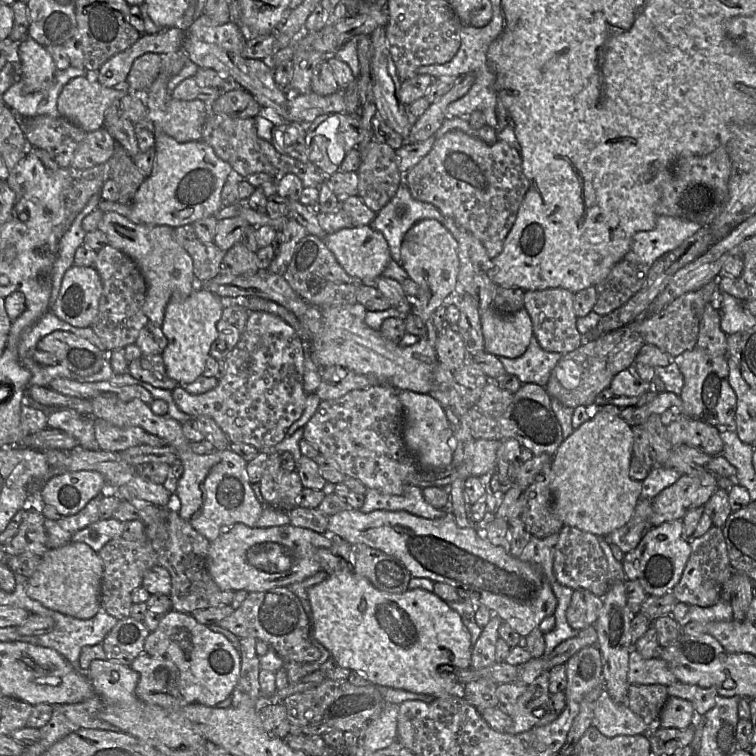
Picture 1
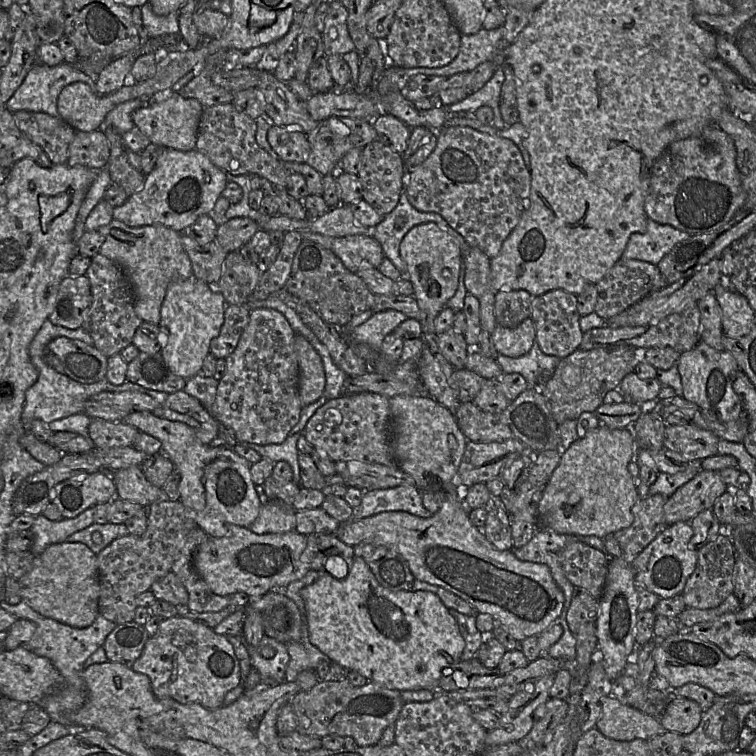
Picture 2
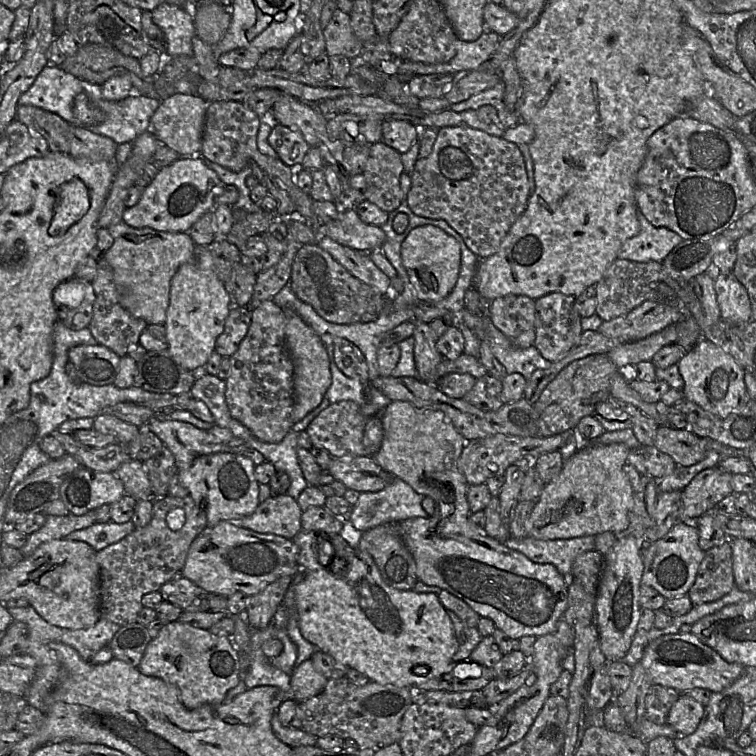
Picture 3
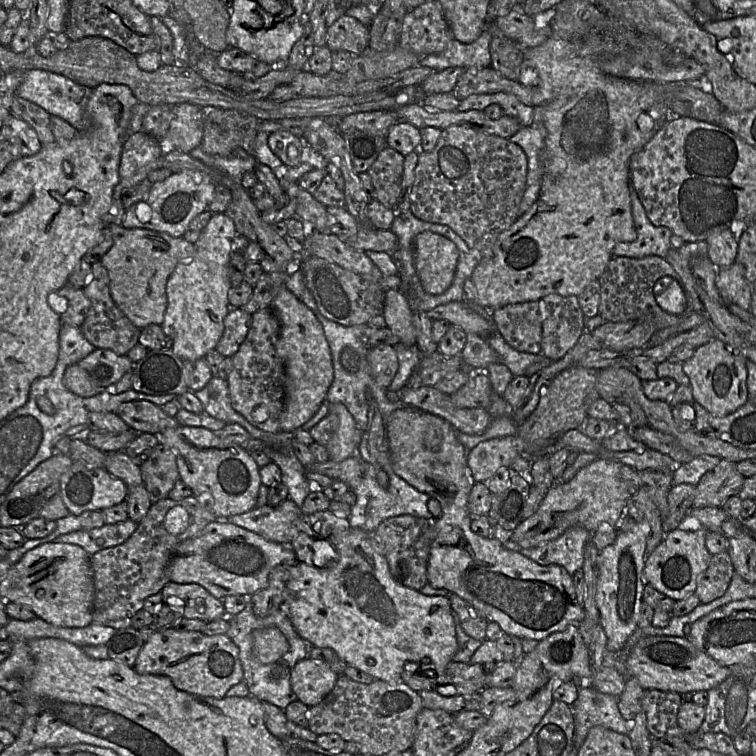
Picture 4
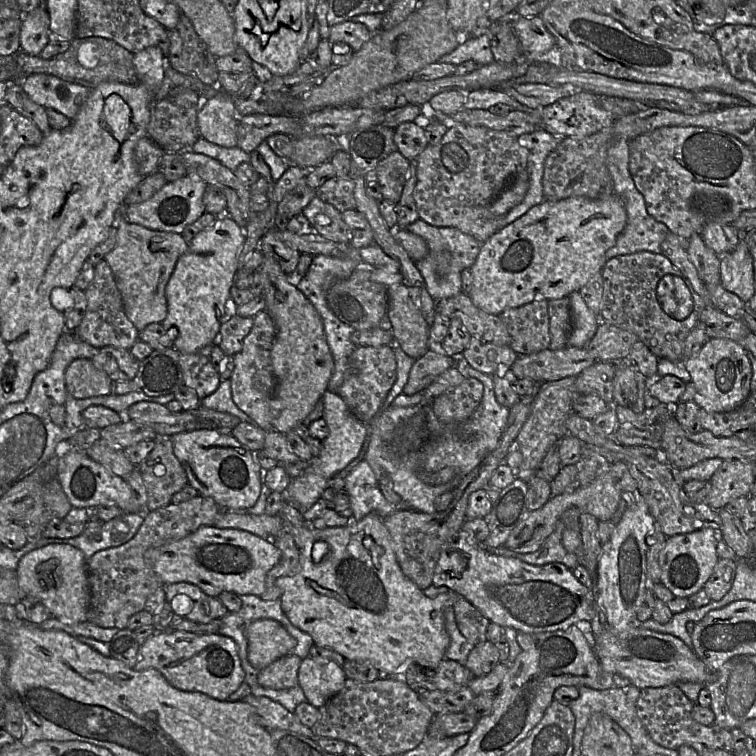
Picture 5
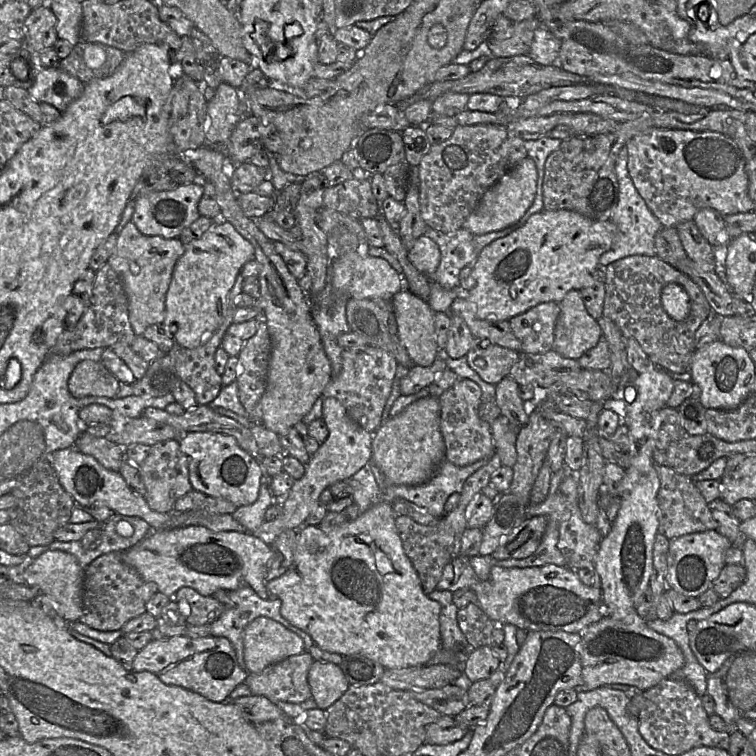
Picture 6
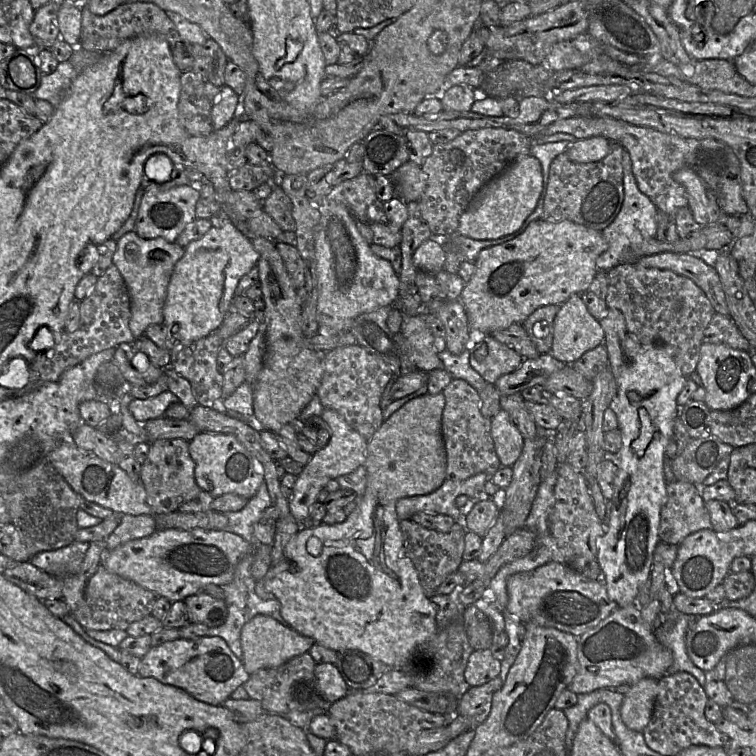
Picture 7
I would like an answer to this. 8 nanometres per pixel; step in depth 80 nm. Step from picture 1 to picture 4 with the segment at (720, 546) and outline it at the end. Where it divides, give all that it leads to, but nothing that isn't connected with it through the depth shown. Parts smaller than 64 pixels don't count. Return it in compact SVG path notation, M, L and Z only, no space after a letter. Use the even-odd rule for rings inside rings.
M728 551L712 555L708 568L698 577L694 592L701 604L707 604L723 596L734 573Z

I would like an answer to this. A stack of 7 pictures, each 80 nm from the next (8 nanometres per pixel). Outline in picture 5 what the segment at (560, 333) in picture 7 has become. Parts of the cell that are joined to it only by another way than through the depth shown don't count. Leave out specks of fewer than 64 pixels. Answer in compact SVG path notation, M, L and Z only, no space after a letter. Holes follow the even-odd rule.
M573 291L569 295L572 330L568 337L567 346L587 347L594 337L599 323L597 316L588 308L579 291Z

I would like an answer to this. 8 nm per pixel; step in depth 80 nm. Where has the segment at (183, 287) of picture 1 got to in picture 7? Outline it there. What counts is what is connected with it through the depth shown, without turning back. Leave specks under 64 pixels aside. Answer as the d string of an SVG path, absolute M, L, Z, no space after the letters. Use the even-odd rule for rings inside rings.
M136 231L124 234L116 241L113 265L119 270L130 296L129 328L135 338L144 335L146 328L163 323L163 306L167 287L175 264L183 257L185 248L162 237L141 238Z

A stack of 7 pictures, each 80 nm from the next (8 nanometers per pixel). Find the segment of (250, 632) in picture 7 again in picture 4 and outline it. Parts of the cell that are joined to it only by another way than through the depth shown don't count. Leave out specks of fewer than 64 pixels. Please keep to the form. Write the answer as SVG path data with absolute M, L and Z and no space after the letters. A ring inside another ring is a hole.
M275 627L256 629L252 633L253 654L262 664L279 663L289 650L289 644L282 632Z

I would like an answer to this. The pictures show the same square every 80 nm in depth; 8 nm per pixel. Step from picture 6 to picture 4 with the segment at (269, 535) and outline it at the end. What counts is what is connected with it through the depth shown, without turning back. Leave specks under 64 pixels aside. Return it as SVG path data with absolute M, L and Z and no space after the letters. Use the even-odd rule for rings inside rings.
M342 403L330 404L329 413L335 414L338 417L339 425L325 447L327 448L330 460L341 462L357 454L362 431L358 428L351 413Z

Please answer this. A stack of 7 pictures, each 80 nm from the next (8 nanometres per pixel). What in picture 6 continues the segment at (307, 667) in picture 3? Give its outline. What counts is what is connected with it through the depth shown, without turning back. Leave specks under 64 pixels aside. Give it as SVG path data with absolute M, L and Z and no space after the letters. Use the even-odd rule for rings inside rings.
M315 660L308 670L307 681L311 698L321 710L331 706L350 686L338 665Z

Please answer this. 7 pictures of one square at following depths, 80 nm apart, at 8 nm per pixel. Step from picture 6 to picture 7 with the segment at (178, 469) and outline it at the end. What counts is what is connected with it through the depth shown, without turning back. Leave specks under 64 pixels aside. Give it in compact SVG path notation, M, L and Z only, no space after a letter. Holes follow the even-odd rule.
M161 439L150 444L146 460L141 464L140 482L146 492L146 503L155 515L170 514L198 497L202 491L195 481L195 464L189 454L189 442Z

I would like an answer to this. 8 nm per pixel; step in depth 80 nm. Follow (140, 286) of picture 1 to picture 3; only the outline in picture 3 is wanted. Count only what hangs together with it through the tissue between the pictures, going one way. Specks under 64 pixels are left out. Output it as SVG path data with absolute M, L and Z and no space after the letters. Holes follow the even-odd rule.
M103 257L96 262L96 273L91 281L95 301L93 303L92 318L87 328L97 344L105 346L119 357L123 357L133 346L138 344L139 336L146 328L147 323L142 319L135 318L119 303L113 271L108 262Z

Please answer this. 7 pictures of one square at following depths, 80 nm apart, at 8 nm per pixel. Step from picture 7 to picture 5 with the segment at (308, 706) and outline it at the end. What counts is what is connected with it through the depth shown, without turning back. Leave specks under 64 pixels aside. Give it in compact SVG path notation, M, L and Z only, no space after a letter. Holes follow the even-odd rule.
M294 654L281 657L258 672L260 686L275 690L289 689L298 685L298 669L302 659Z

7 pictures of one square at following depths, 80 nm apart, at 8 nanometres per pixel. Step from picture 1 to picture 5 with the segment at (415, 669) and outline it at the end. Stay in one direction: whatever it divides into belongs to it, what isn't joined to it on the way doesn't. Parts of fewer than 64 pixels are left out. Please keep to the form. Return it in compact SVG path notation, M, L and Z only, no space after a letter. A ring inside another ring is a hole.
M291 502L285 503L279 511L279 517L282 519L282 529L292 534L294 542L299 550L299 571L293 575L282 576L276 580L276 585L281 591L281 608L293 626L307 633L313 639L314 645L322 648L331 649L345 659L364 661L372 664L378 669L382 677L400 676L404 667L416 666L423 669L423 673L427 669L436 670L439 663L445 658L445 652L450 644L450 637L445 629L444 612L447 607L452 607L454 603L462 596L456 592L440 594L435 598L427 597L418 586L408 579L402 572L397 557L392 547L392 540L384 519L376 513L370 513L358 521L351 521L344 527L315 529L311 523L308 523L299 509ZM316 542L325 542L328 545L328 552L321 562L314 562L312 559L312 550Z

